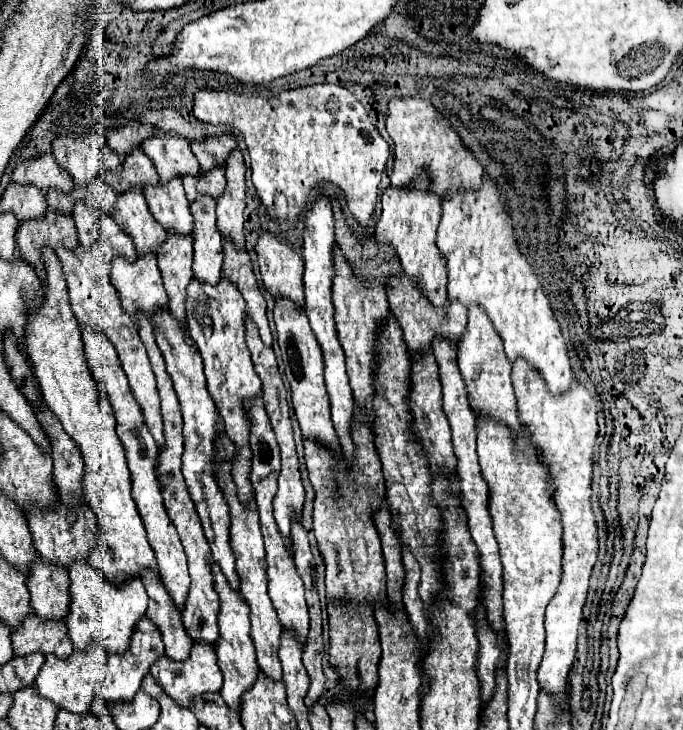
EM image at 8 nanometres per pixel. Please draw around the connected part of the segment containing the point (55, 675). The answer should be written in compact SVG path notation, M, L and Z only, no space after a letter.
M98 642L90 644L84 652L74 650L68 658L46 656L46 662L36 676L36 686L44 698L56 702L60 708L70 710L74 714L84 714L90 710L94 700L92 680L104 666L106 666L106 648L102 648L102 644Z

